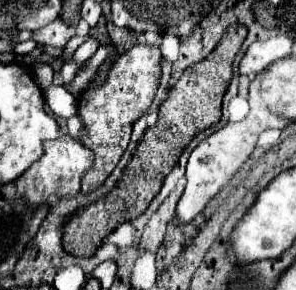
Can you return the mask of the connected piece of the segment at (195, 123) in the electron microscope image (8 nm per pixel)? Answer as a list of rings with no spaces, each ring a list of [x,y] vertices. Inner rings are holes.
[[[229,25],[219,45],[203,61],[183,71],[181,79],[171,87],[169,97],[159,107],[157,123],[145,131],[117,185],[103,199],[75,211],[63,225],[63,247],[67,249],[67,253],[89,257],[103,243],[105,235],[113,233],[119,225],[137,219],[149,207],[151,199],[159,193],[163,179],[175,167],[179,155],[191,143],[191,139],[199,131],[217,125],[217,121],[221,119],[221,101],[233,77],[231,65],[245,37],[247,29],[243,25]]]

